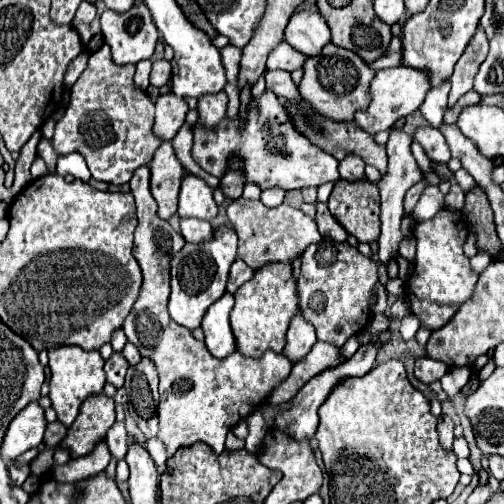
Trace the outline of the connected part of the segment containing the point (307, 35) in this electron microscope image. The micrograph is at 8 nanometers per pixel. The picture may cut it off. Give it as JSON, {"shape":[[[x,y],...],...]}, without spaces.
{"shape":[[[294,12],[286,26],[284,40],[304,56],[316,56],[330,42],[330,28],[320,12]]]}

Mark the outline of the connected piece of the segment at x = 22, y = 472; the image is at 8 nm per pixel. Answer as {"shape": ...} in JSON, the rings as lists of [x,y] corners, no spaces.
{"shape":[[[10,462],[8,470],[10,470],[10,478],[12,478],[18,486],[22,486],[22,484],[26,482],[26,478],[30,476],[30,468],[28,468],[28,464],[22,464],[22,466],[14,468],[14,466],[12,466],[12,462]]]}

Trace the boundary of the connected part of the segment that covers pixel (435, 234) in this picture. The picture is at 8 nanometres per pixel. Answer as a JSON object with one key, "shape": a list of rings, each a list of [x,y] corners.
{"shape":[[[446,208],[440,210],[432,220],[418,222],[414,226],[414,236],[418,240],[418,246],[412,274],[406,284],[406,296],[410,302],[410,310],[420,320],[420,326],[434,332],[446,326],[460,308],[460,304],[464,304],[472,296],[478,274],[472,272],[470,262],[462,252],[468,228],[456,212]]]}

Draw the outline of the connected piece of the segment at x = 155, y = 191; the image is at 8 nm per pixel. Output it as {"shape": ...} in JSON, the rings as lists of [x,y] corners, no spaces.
{"shape":[[[170,140],[162,142],[150,162],[150,190],[158,204],[158,216],[168,220],[176,214],[178,208],[178,192],[182,178],[186,176],[186,168],[176,158],[176,150]]]}

